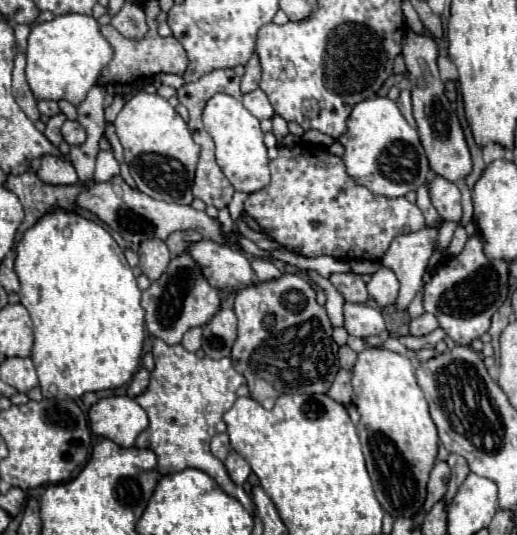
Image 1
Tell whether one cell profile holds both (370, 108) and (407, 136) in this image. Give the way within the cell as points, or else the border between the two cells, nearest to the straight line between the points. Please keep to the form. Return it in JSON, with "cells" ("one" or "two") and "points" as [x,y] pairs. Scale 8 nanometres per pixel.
{"cells":"one","points":[[382,125],[403,125]]}

